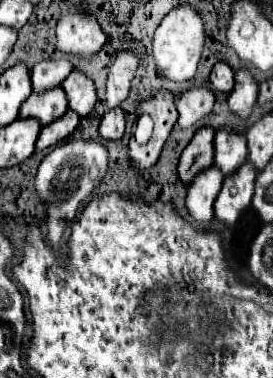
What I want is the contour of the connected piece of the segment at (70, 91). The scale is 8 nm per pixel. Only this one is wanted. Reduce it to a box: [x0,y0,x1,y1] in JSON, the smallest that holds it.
[61,70,97,118]

